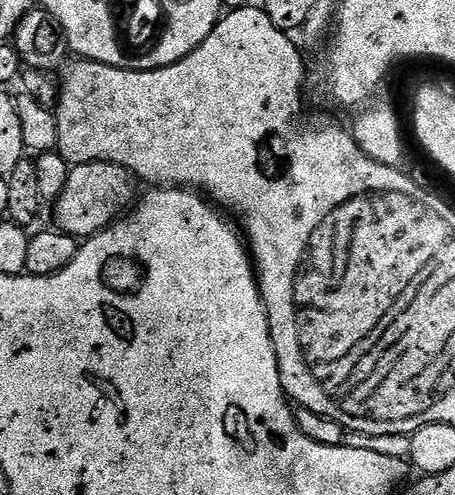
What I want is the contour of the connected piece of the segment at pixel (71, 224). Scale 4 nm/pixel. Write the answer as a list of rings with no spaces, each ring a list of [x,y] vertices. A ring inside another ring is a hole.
[[[110,161],[72,166],[69,170],[67,187],[63,187],[63,195],[59,195],[55,202],[56,228],[78,239],[94,237],[96,233],[113,224],[130,208],[134,200],[133,185],[135,186],[134,178],[128,171]]]

